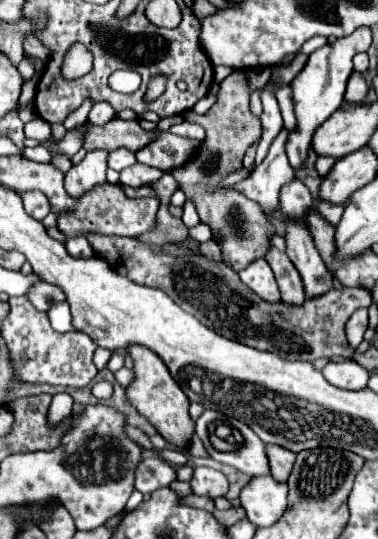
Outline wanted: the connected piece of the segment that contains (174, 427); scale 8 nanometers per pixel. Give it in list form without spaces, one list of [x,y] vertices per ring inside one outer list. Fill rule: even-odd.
[[[133,345],[133,349],[129,349],[131,357],[133,357],[133,371],[135,371],[135,381],[127,387],[127,397],[129,401],[135,405],[135,409],[145,415],[149,419],[149,423],[173,445],[177,445],[179,449],[187,451],[187,447],[191,445],[193,433],[195,433],[195,421],[189,417],[189,399],[183,393],[183,389],[173,381],[171,373],[165,369],[163,361],[145,347],[137,347]]]

